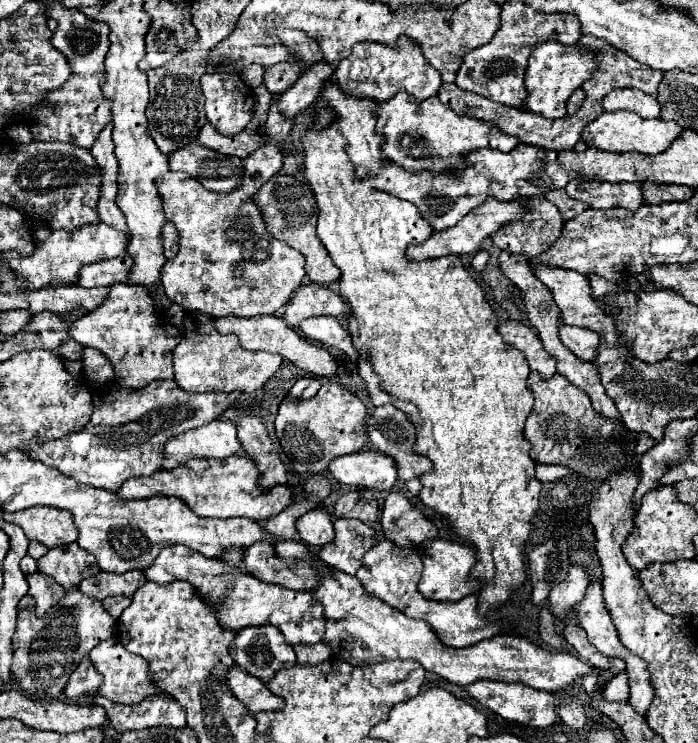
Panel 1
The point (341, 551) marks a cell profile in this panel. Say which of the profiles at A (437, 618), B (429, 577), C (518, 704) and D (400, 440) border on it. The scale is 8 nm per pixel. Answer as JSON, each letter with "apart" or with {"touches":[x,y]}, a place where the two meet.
{"A":{"touches":[365,554]},"B":"apart","C":"apart","D":"apart"}

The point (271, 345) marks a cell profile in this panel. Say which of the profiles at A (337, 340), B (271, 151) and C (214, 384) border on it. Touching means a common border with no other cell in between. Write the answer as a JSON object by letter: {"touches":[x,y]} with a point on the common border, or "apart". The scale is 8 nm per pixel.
{"A":{"touches":[316,342]},"B":{"touches":[246,316]},"C":{"touches":[242,346]}}

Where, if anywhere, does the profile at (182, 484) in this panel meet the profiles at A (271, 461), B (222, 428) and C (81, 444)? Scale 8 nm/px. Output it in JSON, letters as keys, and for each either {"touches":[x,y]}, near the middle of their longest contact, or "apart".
{"A":{"touches":[259,474]},"B":{"touches":[201,458]},"C":{"touches":[138,476]}}

